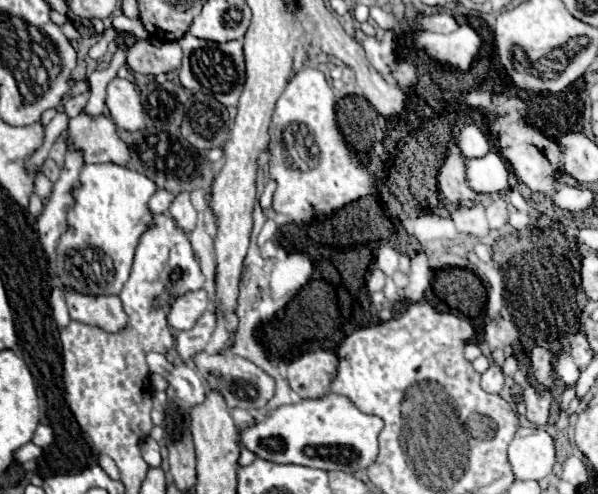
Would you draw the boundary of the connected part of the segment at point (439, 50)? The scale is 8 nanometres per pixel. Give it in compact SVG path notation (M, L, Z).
M462 25L458 31L442 35L442 33L420 33L416 35L412 47L416 51L424 51L438 63L446 63L460 71L466 71L474 57L478 55L482 39L470 25Z

